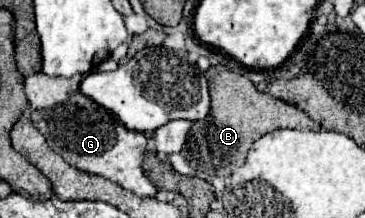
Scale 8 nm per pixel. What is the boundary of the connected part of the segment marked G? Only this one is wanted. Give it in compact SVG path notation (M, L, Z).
M36 72L24 80L24 94L32 108L32 124L46 138L48 146L58 152L70 166L104 176L136 196L154 196L156 188L142 174L142 156L146 136L124 128L124 124L106 108L98 106L80 92L82 74L72 78L52 78Z

